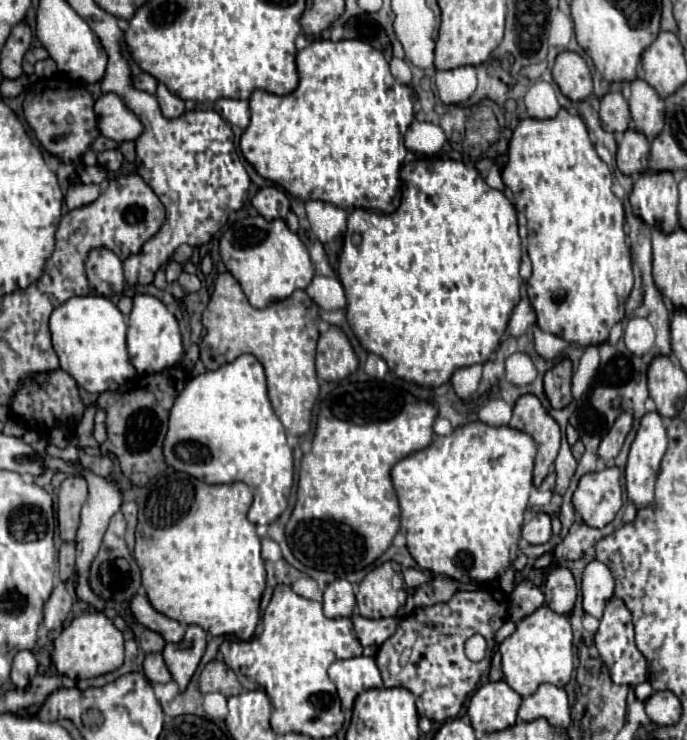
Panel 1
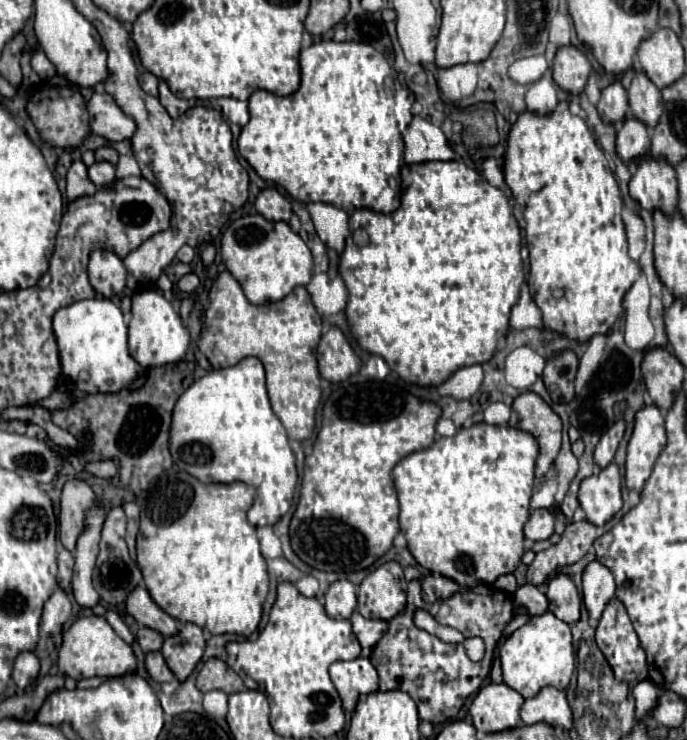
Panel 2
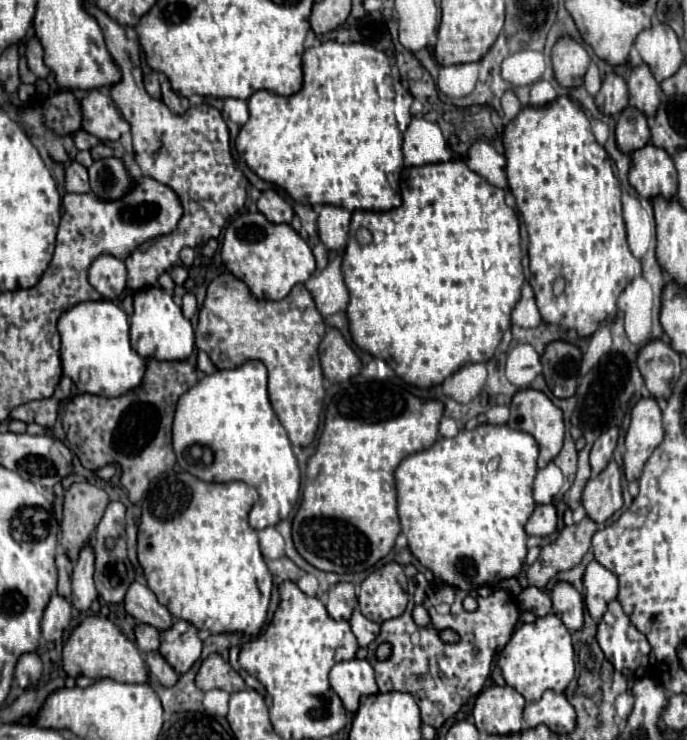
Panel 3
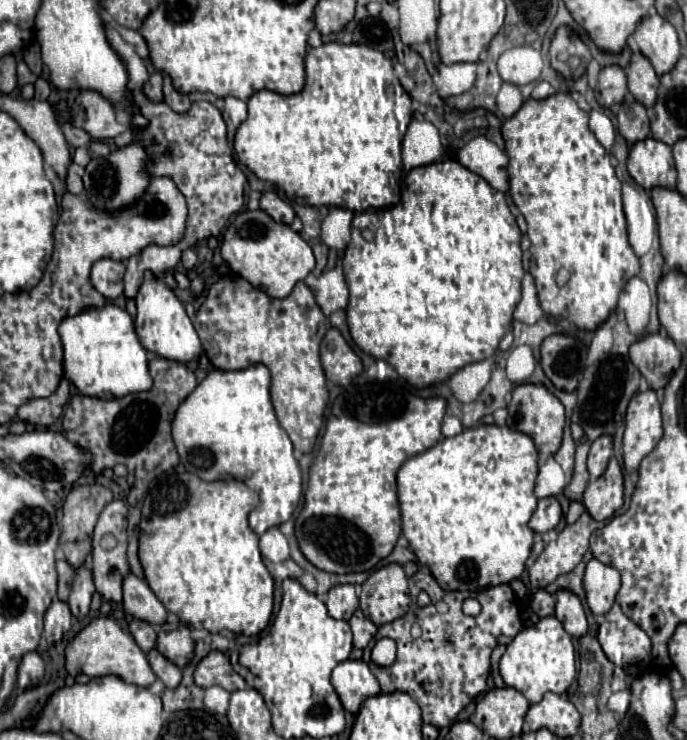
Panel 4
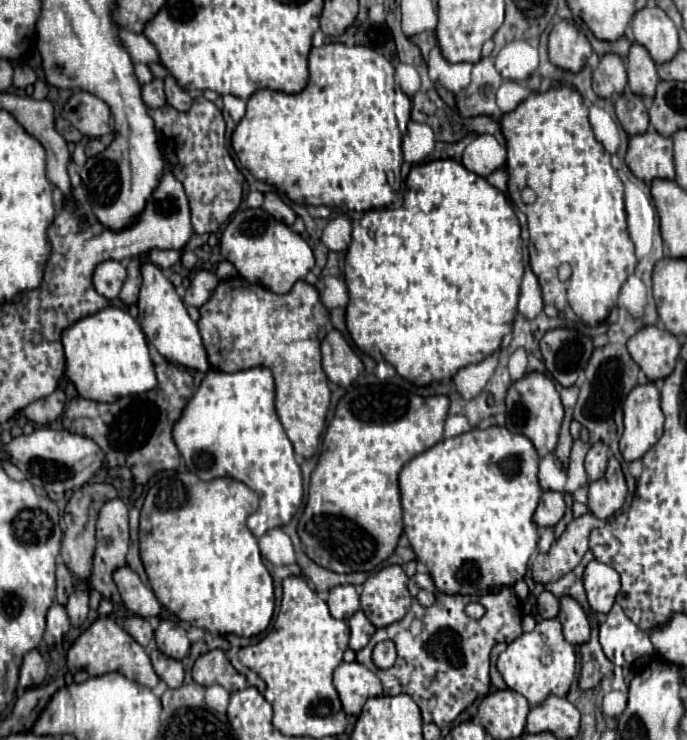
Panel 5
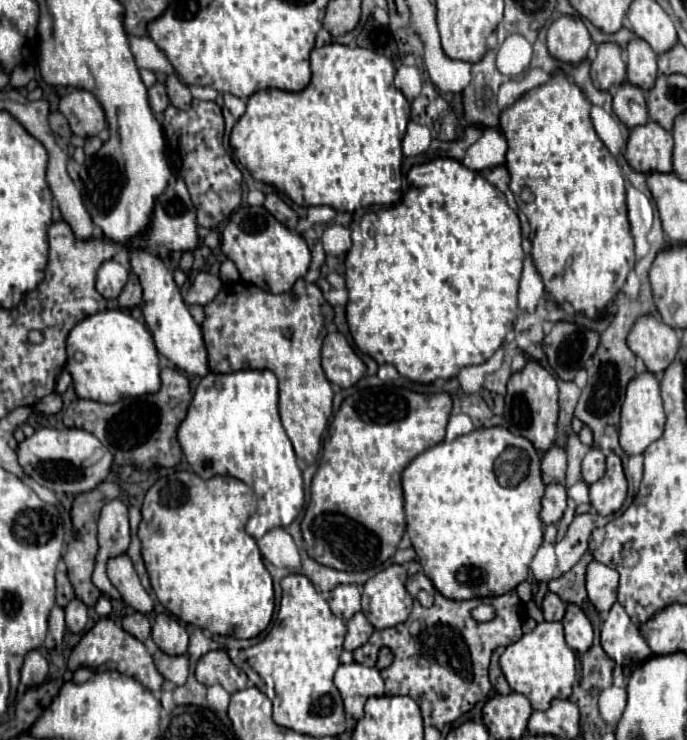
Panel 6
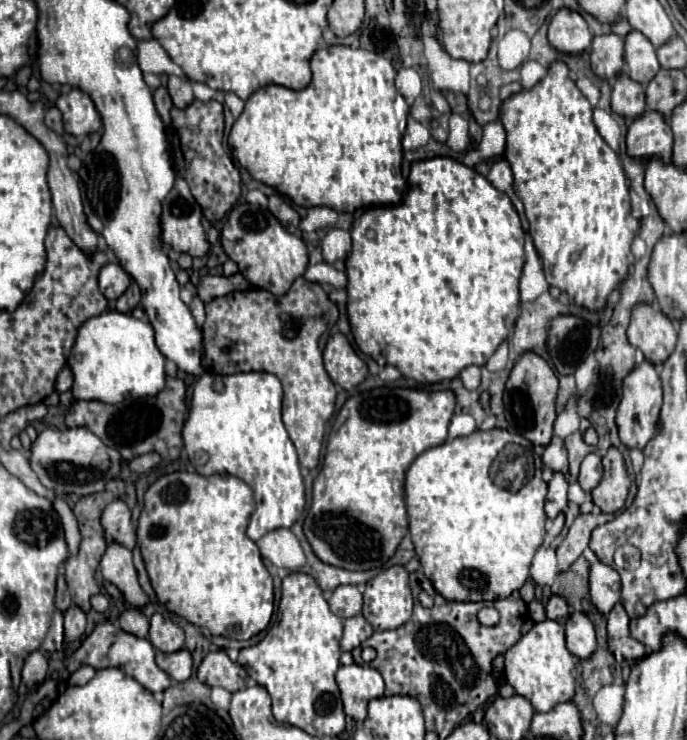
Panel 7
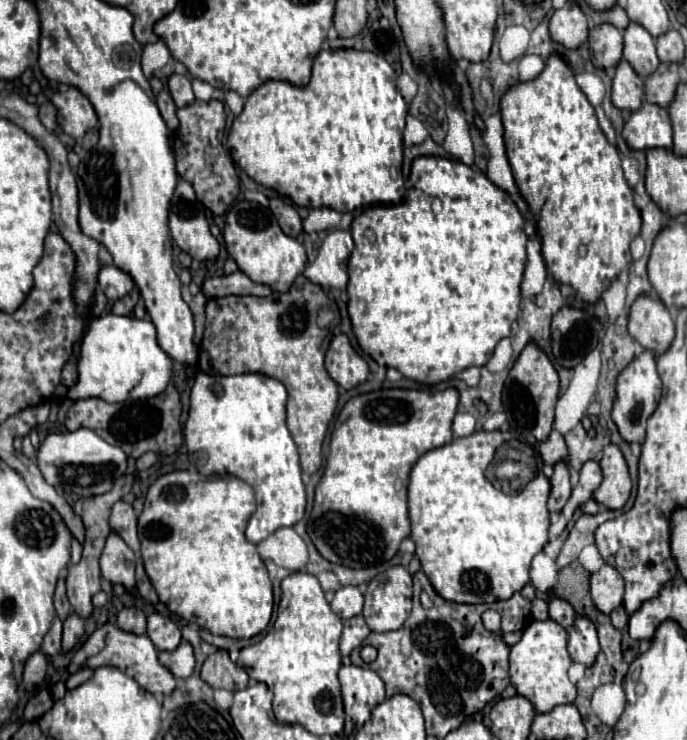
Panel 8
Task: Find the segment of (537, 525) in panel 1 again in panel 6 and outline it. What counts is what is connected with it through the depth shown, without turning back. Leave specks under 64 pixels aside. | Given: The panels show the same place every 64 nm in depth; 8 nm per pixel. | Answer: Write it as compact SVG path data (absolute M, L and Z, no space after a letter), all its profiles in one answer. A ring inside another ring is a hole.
M548 484L544 498L542 498L542 510L540 520L548 524L556 524L566 510L566 488L560 484Z

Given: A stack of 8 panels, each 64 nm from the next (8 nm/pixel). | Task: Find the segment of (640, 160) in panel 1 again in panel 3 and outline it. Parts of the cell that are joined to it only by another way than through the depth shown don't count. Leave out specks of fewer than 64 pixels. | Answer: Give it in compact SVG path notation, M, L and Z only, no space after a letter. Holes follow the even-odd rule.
M632 106L622 110L616 124L616 144L620 152L632 154L632 150L640 150L640 146L646 146L648 142L650 142L648 118Z

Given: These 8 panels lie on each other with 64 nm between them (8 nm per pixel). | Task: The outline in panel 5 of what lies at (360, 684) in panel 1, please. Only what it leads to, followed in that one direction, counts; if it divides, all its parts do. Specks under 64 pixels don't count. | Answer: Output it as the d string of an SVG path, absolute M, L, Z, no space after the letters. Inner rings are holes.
M342 662L334 670L334 688L340 694L346 714L358 716L364 702L382 694L382 684L374 672L360 662Z

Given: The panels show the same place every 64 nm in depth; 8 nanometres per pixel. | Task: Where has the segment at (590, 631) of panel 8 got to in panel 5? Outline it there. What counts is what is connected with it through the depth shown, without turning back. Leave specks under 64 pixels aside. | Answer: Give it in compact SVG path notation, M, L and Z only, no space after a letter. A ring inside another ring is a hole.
M560 598L558 620L564 626L564 638L570 644L584 644L590 638L590 624L582 606L574 598Z

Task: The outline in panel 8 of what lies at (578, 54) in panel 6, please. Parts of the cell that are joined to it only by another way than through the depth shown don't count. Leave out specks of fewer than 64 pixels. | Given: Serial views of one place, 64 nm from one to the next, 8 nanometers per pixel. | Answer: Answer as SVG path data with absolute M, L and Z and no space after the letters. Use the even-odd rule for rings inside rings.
M566 2L566 6L550 18L550 36L554 42L576 50L588 40L588 18L576 4Z

